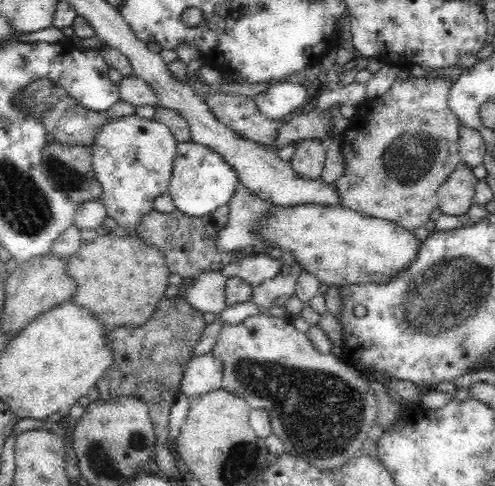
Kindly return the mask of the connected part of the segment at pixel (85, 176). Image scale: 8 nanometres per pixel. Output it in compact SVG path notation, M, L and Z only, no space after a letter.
M48 142L41 152L41 168L48 181L58 190L64 192L68 199L76 206L100 200L102 197L102 186L96 179L92 167L92 149L90 145L62 147L60 144Z

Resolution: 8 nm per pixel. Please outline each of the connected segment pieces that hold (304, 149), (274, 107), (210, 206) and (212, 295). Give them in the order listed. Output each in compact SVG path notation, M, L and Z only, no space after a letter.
M319 140L300 141L295 146L296 150L290 158L291 168L301 178L318 180L321 178L325 166L326 151Z
M284 80L270 85L253 99L264 116L276 121L294 110L300 110L310 96L310 91L302 83Z
M195 142L179 143L173 156L172 176L166 194L172 200L174 207L181 215L203 217L216 211L219 207L228 205L234 196L238 175L230 168L224 158L211 148Z
M210 270L194 278L182 296L186 296L187 304L190 304L198 312L221 315L227 308L226 282L227 278L222 275L220 270Z

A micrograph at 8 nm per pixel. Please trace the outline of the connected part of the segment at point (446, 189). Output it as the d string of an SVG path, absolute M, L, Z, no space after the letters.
M461 163L438 190L438 207L442 214L460 216L468 212L474 203L478 182L473 169Z

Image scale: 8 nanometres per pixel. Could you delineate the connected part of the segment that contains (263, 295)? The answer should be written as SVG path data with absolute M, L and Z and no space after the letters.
M294 260L291 264L291 272L286 276L279 274L272 280L266 280L258 286L252 287L252 303L268 309L274 307L276 300L281 296L289 296L295 294L295 284L298 276L302 272L302 265L299 261Z

